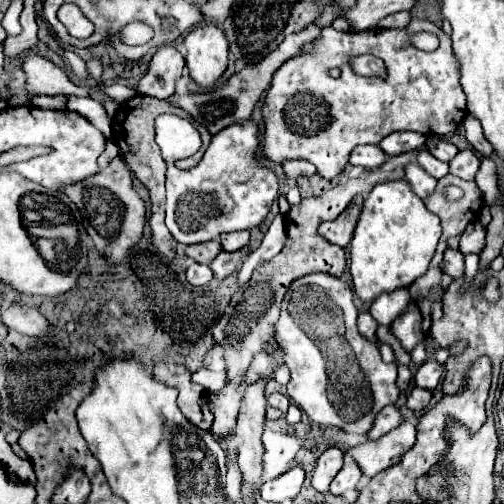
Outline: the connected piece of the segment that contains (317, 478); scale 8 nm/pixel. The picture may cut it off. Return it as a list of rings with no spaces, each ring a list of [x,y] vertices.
[[[329,448],[325,450],[315,466],[315,474],[313,474],[313,488],[319,492],[327,492],[331,480],[337,476],[337,472],[343,466],[343,452],[339,448]]]

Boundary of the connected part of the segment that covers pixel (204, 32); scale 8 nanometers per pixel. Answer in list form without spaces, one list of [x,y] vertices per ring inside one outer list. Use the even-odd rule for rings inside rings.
[[[203,22],[185,36],[185,48],[189,76],[201,88],[211,88],[229,62],[227,38],[215,24]]]

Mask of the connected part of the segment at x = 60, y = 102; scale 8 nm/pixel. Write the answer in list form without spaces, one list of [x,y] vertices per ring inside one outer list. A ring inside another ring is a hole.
[[[33,96],[33,106],[45,110],[65,110],[67,98],[65,96]]]

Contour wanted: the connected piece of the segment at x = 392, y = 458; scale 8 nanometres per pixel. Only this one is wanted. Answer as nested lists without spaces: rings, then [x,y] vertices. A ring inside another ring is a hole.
[[[401,422],[393,432],[381,436],[379,440],[367,440],[347,454],[361,466],[363,474],[373,478],[385,468],[397,464],[401,456],[415,444],[415,426],[411,422]]]

